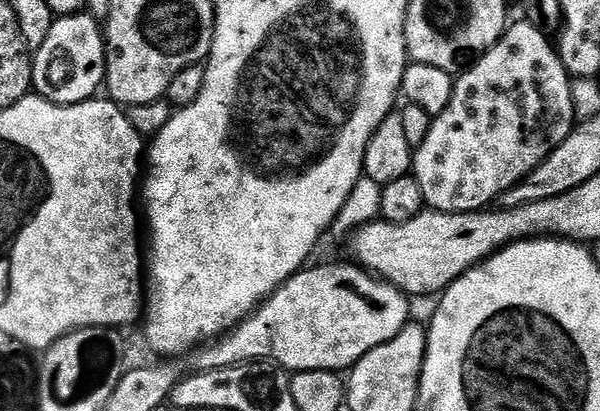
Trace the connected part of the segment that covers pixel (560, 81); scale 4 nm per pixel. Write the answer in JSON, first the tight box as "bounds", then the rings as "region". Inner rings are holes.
{"bounds":[411,19,576,211],"region":[[[521,19],[520,22],[509,24],[501,37],[493,43],[493,45],[484,50],[475,58],[476,61],[468,70],[465,71],[461,77],[455,78],[450,101],[446,103],[446,107],[440,113],[435,114],[431,118],[428,134],[422,139],[420,145],[415,146],[414,156],[412,159],[411,172],[416,178],[418,187],[422,187],[422,195],[424,196],[424,205],[433,209],[442,209],[445,211],[464,211],[472,205],[475,201],[482,201],[491,193],[499,194],[501,191],[510,189],[513,185],[517,184],[526,174],[529,174],[532,169],[539,166],[540,162],[548,156],[550,146],[555,147],[560,142],[568,138],[574,128],[576,117],[576,105],[572,102],[572,93],[574,97],[574,84],[573,78],[570,76],[567,67],[562,63],[557,46],[552,45],[547,41],[545,30],[541,26],[533,25],[527,19]]]}

